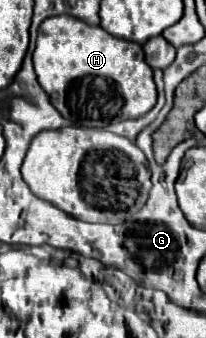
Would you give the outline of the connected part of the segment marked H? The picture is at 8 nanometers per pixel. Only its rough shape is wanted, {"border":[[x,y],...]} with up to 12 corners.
{"border":[[71,16],[39,26],[33,64],[77,126],[157,102],[137,42]]}

